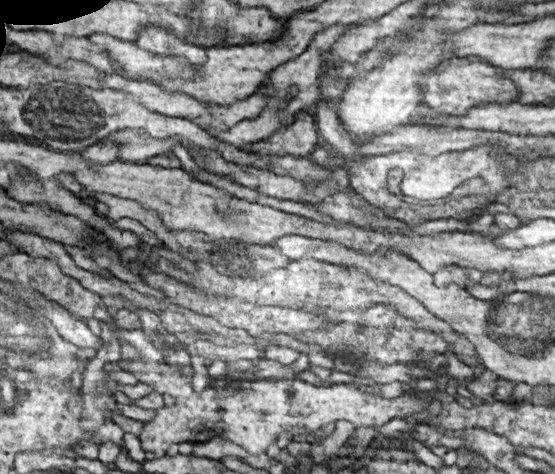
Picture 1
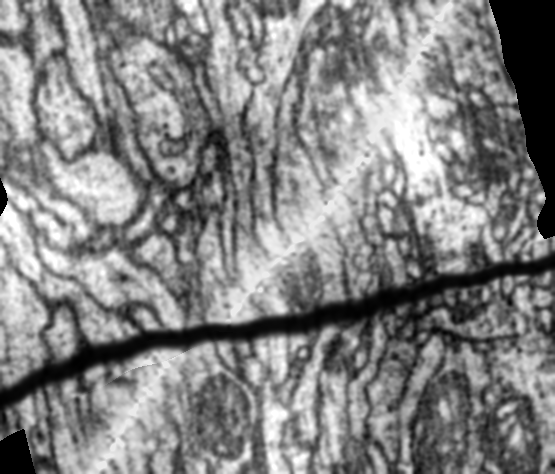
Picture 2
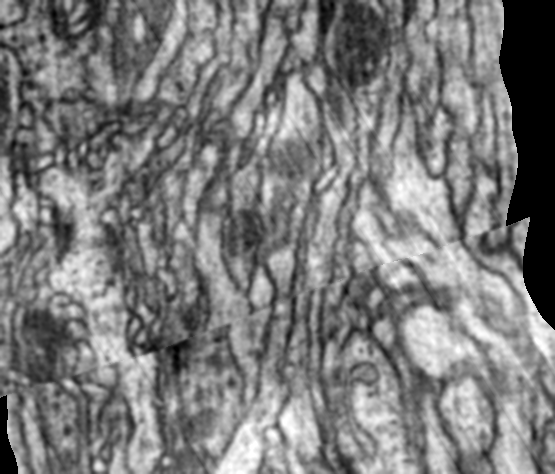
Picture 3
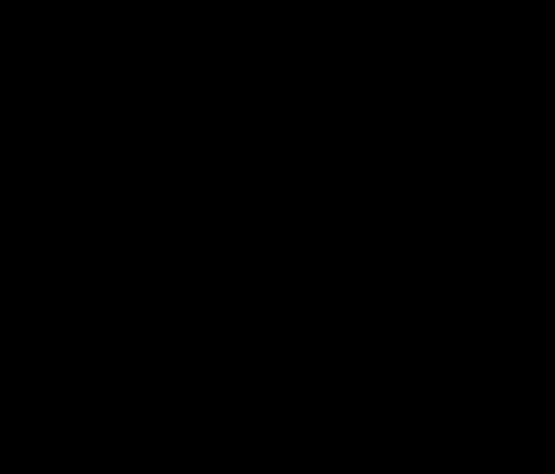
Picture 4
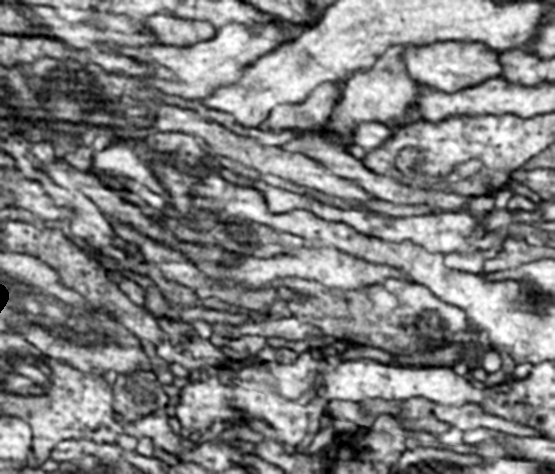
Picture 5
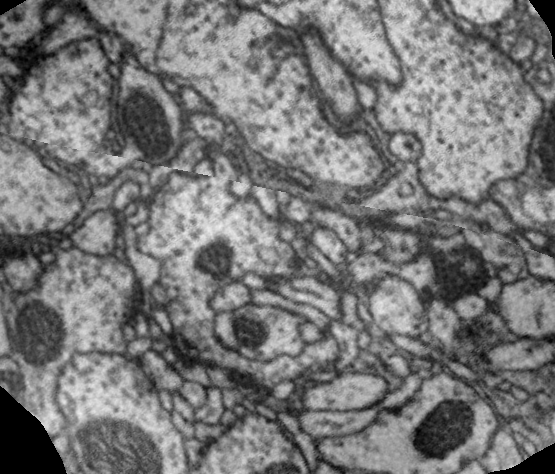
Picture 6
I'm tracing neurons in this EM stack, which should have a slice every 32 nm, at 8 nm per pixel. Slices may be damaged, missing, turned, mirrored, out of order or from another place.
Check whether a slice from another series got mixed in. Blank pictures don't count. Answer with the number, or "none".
6

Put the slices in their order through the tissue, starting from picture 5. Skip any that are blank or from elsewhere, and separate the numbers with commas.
5, 3, 2, 1

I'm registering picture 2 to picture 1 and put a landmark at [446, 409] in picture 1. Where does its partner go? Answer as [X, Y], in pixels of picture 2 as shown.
[378, 31]

